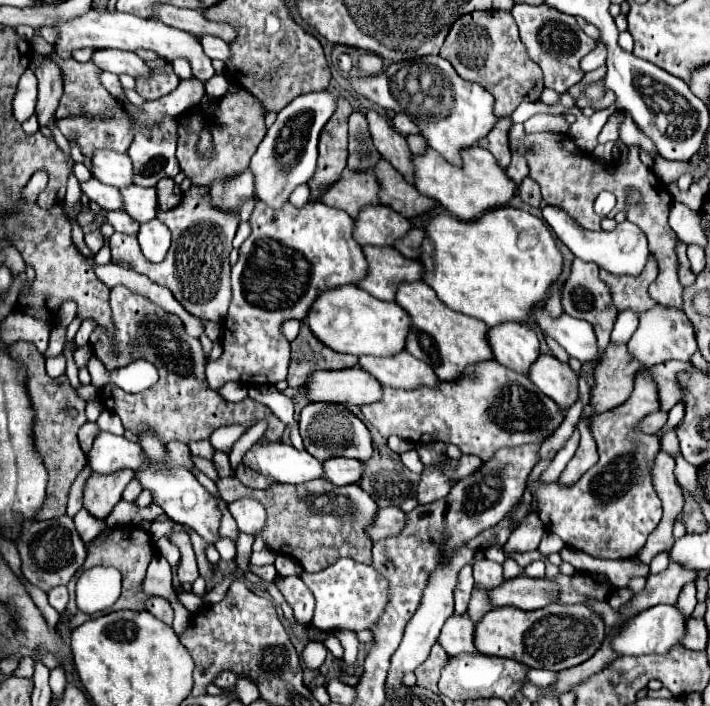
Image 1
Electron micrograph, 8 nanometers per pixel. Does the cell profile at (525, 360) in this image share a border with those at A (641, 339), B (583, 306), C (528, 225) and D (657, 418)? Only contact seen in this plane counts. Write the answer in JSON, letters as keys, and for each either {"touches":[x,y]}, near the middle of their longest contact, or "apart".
{"A":"apart","B":"apart","C":{"touches":[509,321]},"D":"apart"}

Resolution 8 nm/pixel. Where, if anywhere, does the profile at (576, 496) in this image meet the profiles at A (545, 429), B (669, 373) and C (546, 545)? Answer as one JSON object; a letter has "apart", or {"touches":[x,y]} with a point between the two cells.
{"A":"apart","B":{"touches":[657,388]},"C":{"touches":[557,536]}}

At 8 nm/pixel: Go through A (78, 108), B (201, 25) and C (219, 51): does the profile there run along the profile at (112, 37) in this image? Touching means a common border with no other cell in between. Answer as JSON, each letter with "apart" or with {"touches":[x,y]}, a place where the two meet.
{"A":{"touches":[61,57]},"B":{"touches":[175,27]},"C":{"touches":[203,49]}}

